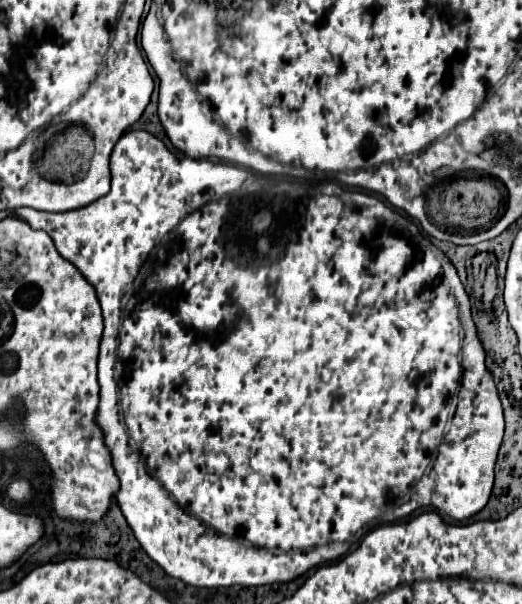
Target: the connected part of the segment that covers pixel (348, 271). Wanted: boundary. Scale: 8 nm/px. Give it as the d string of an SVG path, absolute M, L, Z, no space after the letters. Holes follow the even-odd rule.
M132 130L118 140L110 156L112 184L106 196L84 208L58 214L32 208L16 210L16 216L26 220L32 228L48 232L60 256L70 260L96 290L104 316L98 358L98 428L102 428L106 448L110 448L112 464L120 480L116 504L146 554L160 564L168 576L190 586L264 586L292 582L310 568L336 560L334 554L326 556L324 550L334 548L334 544L344 544L364 526L368 530L380 522L394 522L410 516L418 508L434 508L456 522L478 514L490 498L494 462L504 434L504 416L496 384L484 364L484 348L476 334L470 298L450 260L430 242L430 238L418 232L420 228L414 222L406 220L374 196L362 192L334 196L338 194L338 186L332 182L310 184L270 180L240 166L220 162L207 162L207 166L208 171L201 174L180 174L178 156L172 154L162 140L146 130ZM270 190L294 190L290 196L276 200L276 220L272 220L272 224L268 202ZM144 260L152 260L154 268L150 268L144 284L136 286ZM132 282L134 292L128 298L134 300L132 304L128 302L124 312L122 296L132 288ZM454 402L456 414L446 432L448 414ZM426 468L430 468L428 488L422 488L420 482Z

